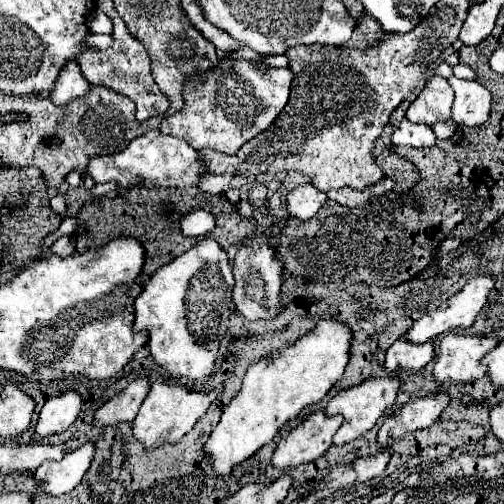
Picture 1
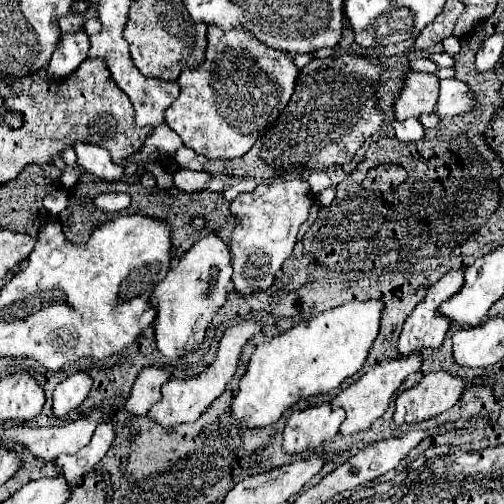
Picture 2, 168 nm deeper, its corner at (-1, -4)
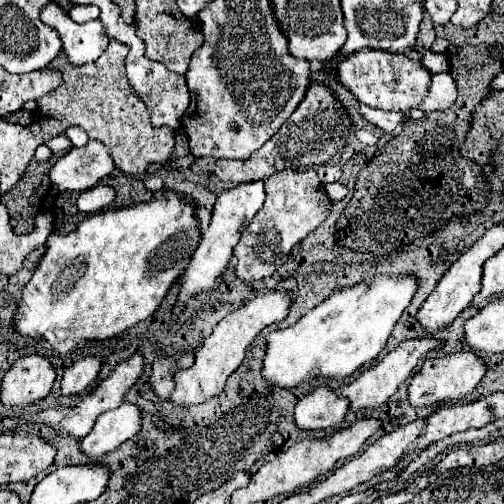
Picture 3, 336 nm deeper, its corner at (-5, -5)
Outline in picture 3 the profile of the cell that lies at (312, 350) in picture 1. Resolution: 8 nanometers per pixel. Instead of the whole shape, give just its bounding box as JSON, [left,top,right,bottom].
[262,277,416,389]

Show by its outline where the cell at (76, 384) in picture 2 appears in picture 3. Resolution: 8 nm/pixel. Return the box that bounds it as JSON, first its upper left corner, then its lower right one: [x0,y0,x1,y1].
[62,357,100,395]

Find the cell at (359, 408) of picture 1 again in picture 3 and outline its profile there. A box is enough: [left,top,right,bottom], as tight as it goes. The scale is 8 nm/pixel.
[336,339,442,411]

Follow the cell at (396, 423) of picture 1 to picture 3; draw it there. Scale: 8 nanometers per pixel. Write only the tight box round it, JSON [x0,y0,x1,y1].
[408,351,486,407]

